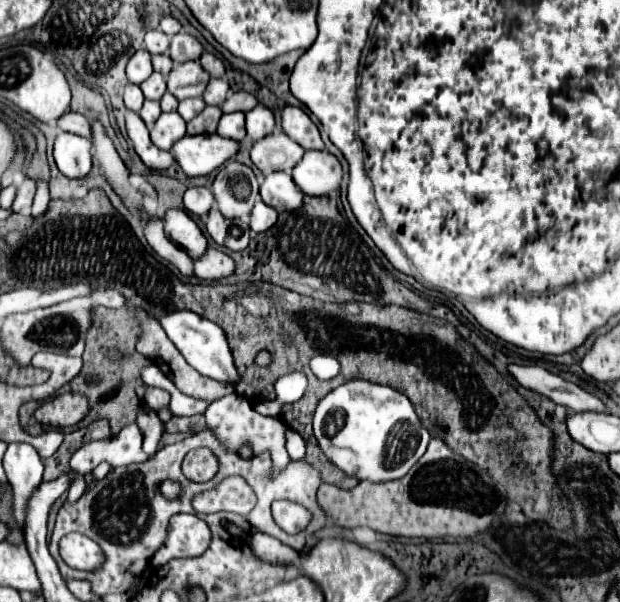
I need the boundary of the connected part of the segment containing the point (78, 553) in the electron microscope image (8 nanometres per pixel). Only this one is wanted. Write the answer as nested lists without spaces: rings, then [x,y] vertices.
[[[67,534],[59,542],[59,554],[71,568],[93,570],[103,562],[103,554],[95,542],[83,534]]]

